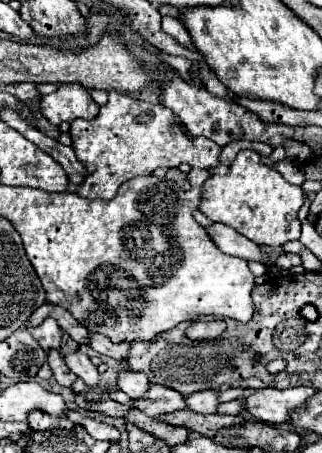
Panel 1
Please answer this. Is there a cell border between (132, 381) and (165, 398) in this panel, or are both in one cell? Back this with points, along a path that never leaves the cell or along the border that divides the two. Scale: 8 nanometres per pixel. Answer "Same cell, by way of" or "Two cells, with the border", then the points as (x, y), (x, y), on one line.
Two cells, with the border (134, 399), (135, 397), (142, 397), (143, 393), (146, 393), (147, 385), (149, 385), (149, 383)

